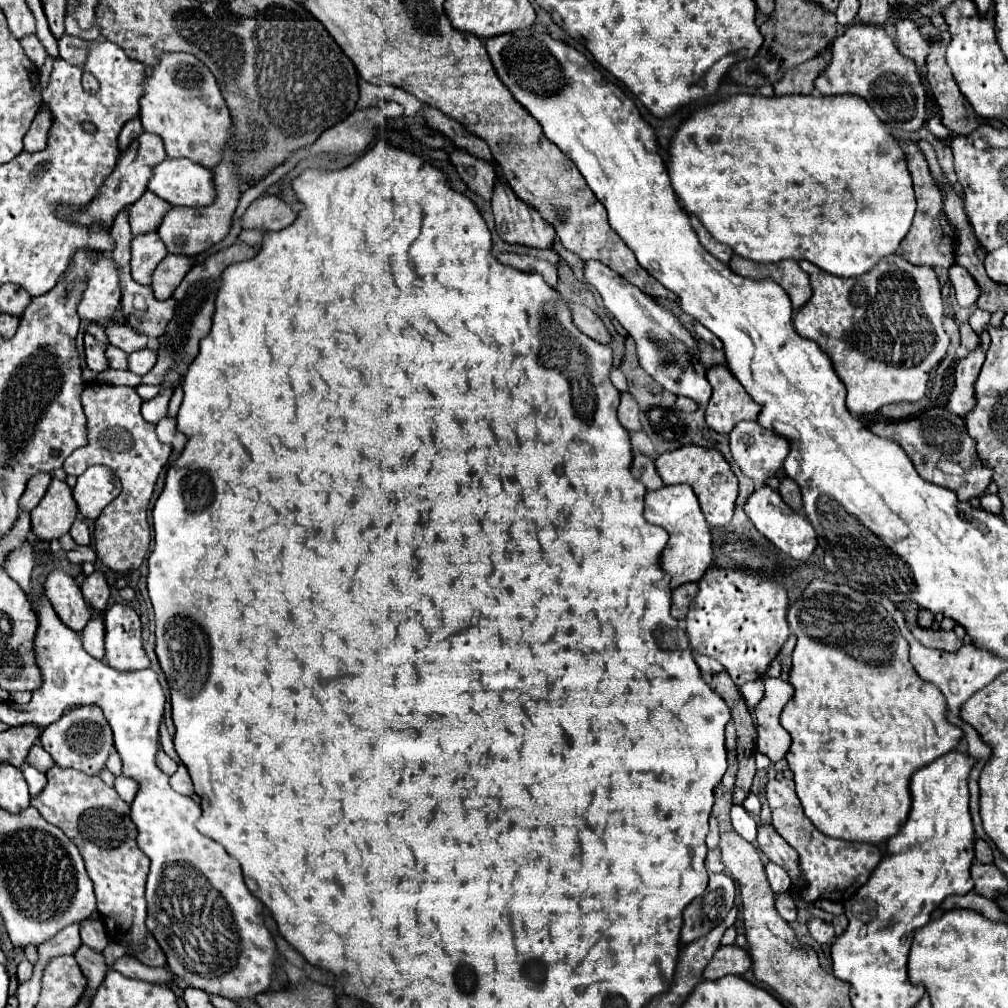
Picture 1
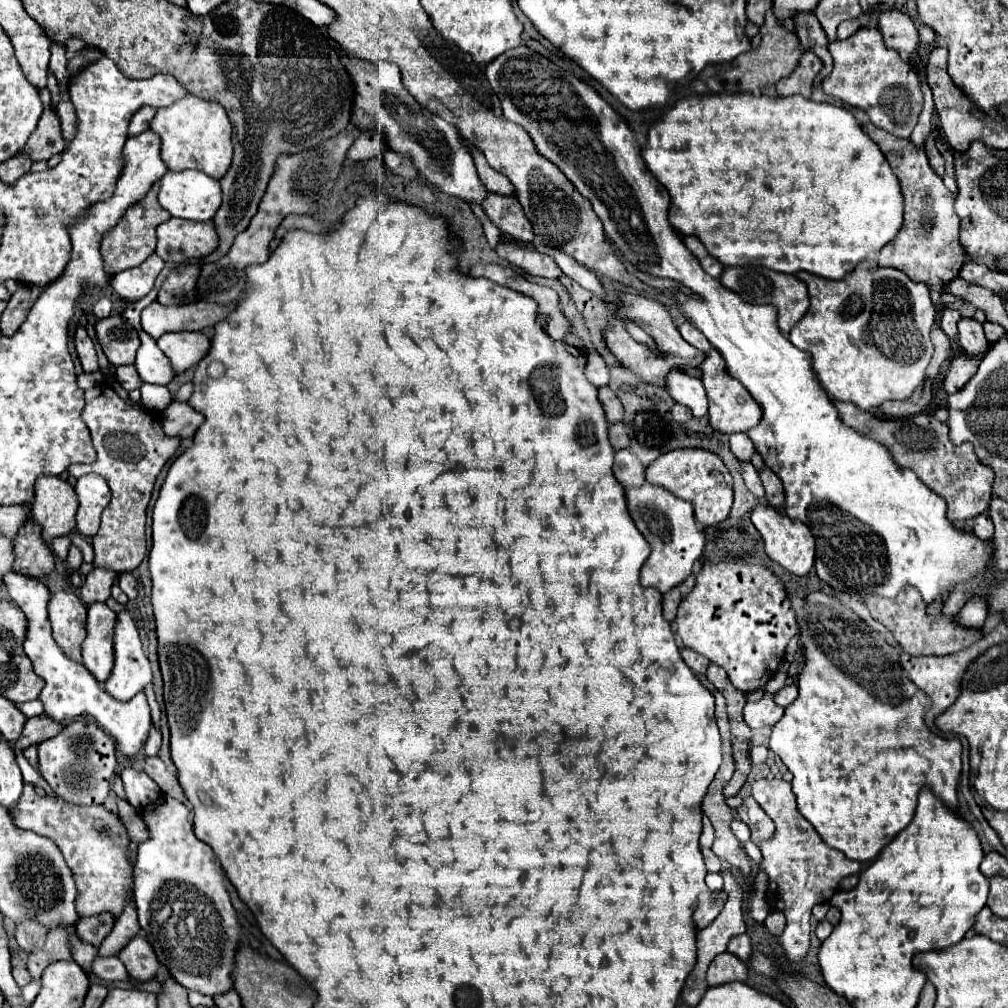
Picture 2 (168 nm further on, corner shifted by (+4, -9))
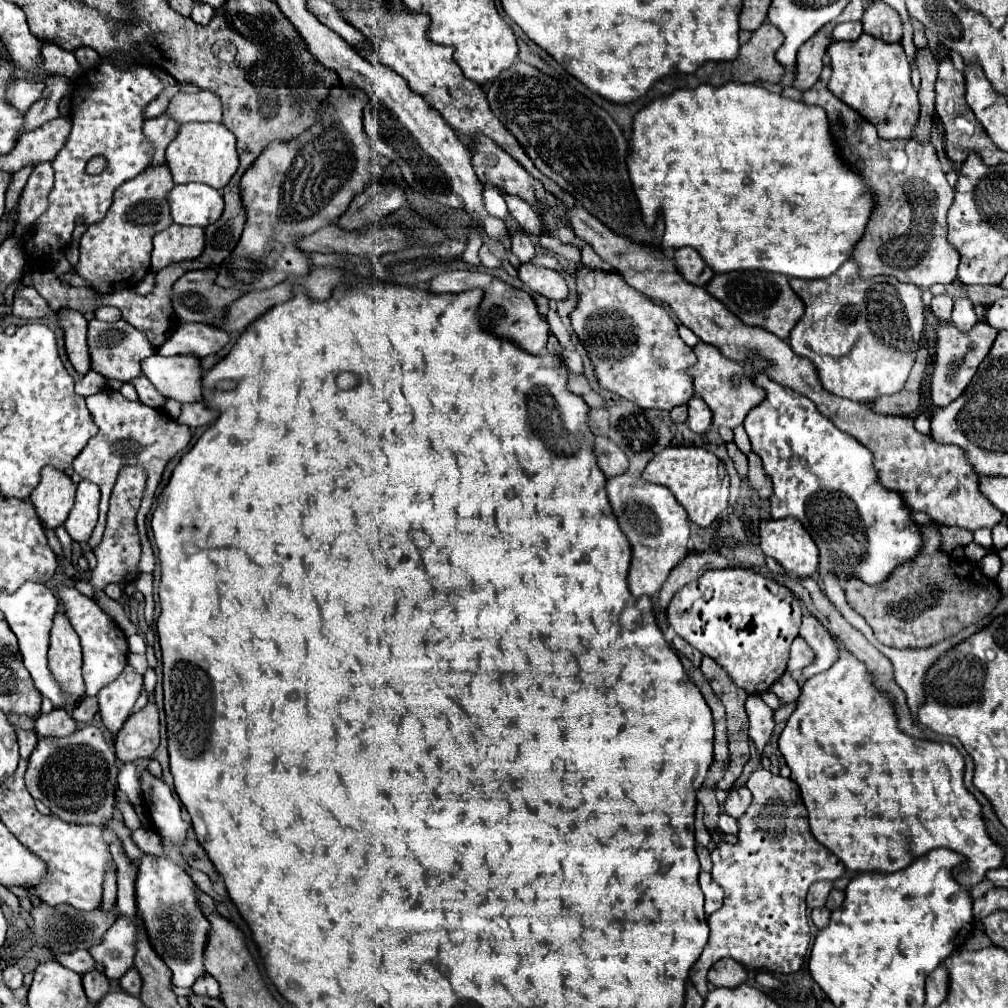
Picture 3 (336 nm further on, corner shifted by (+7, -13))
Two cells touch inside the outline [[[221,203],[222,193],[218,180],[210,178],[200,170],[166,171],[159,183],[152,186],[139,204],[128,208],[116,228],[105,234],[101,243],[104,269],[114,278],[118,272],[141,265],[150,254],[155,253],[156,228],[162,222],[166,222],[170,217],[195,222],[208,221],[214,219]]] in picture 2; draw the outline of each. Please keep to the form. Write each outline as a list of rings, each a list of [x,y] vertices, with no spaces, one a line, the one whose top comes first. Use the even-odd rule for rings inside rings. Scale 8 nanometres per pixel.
[[[189,169],[180,172],[168,170],[159,180],[158,185],[158,202],[164,210],[171,214],[171,217],[185,218],[195,222],[208,221],[214,219],[222,203],[219,181],[210,178],[200,170]]]
[[[159,185],[152,186],[152,189],[147,192],[139,204],[134,204],[124,216],[120,219],[120,223],[111,232],[105,234],[101,243],[102,257],[104,257],[104,269],[110,275],[115,277],[116,273],[134,268],[155,253],[157,246],[156,228],[162,222],[170,219],[171,214],[160,206],[157,194]]]

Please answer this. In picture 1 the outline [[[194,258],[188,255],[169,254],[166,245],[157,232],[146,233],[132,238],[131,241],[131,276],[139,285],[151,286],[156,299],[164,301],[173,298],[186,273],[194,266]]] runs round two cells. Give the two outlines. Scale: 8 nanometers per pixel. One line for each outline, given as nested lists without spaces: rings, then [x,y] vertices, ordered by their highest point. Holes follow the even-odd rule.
[[[157,232],[146,233],[132,238],[131,241],[131,276],[139,285],[151,286],[153,273],[169,255],[166,245]]]
[[[169,254],[157,265],[151,288],[156,299],[164,301],[173,298],[186,273],[194,266],[194,258],[188,255]]]

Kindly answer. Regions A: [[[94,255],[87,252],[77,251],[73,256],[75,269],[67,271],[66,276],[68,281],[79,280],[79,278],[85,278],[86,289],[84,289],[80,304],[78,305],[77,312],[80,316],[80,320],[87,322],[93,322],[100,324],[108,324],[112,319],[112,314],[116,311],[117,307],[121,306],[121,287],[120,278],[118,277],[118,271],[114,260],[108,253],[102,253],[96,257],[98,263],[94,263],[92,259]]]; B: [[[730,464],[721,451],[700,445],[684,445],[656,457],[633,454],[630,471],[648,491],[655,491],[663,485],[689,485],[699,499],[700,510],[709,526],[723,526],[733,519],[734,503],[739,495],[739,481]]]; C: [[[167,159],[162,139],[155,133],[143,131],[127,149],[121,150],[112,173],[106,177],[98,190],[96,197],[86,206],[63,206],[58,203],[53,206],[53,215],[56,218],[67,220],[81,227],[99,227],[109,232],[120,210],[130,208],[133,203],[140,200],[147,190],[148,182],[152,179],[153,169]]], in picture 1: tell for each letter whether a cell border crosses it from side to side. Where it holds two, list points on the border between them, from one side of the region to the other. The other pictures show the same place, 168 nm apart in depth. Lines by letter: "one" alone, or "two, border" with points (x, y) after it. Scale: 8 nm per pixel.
A: one
B: two, border (655, 457), (655, 469), (663, 484)
C: one

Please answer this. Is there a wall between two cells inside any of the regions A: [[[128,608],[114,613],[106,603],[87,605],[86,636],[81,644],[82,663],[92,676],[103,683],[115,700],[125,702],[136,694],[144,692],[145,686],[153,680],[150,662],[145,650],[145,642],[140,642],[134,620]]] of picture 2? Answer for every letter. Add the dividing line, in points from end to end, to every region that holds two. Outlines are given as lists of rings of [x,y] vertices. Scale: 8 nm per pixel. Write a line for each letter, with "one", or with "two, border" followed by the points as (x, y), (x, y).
A: two, border (117, 613), (112, 629), (113, 663), (108, 677), (103, 683)

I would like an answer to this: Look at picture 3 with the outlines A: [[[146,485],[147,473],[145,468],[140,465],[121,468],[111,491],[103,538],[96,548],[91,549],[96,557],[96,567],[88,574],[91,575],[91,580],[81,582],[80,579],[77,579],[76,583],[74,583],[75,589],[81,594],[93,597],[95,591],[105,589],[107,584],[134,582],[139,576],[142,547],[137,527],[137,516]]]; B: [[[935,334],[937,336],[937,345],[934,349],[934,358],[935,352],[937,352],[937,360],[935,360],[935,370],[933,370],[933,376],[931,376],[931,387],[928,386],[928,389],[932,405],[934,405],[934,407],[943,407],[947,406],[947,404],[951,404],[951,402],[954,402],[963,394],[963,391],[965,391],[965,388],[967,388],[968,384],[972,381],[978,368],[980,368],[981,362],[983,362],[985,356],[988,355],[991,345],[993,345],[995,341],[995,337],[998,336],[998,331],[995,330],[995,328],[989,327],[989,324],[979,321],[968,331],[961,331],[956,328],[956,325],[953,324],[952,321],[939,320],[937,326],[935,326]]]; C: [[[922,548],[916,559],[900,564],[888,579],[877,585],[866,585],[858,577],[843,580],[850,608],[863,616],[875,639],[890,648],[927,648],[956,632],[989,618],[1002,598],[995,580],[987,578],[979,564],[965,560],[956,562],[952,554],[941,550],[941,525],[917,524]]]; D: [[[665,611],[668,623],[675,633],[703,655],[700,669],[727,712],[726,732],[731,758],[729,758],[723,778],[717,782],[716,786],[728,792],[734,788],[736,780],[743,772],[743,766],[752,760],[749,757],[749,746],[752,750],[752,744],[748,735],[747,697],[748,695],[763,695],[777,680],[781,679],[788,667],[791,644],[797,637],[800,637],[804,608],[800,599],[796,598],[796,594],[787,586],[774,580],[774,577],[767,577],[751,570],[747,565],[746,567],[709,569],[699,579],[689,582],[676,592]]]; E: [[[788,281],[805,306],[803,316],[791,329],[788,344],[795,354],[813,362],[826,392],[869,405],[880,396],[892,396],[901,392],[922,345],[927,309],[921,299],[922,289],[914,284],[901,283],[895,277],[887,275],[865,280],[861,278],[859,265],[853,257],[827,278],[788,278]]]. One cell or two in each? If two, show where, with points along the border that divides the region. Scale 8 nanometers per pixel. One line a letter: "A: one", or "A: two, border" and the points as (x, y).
A: one
B: one
C: one
D: two, border (703, 655), (711, 657), (748, 694)
E: one

